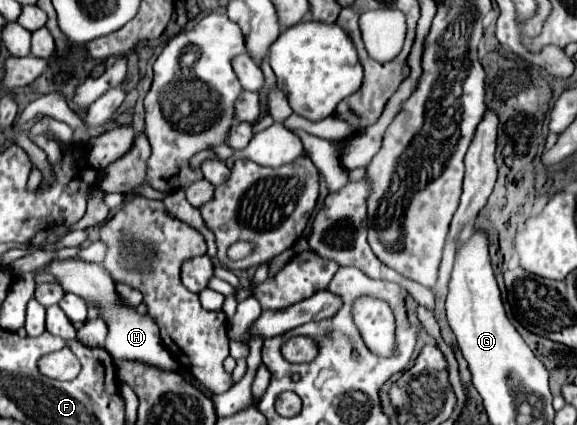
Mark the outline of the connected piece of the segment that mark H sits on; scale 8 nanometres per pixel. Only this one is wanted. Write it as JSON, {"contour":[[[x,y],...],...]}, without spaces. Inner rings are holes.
{"contour":[[[63,259],[63,261],[51,261],[45,267],[45,271],[51,273],[65,291],[79,295],[81,299],[87,301],[87,305],[91,305],[99,311],[99,317],[107,323],[107,329],[109,329],[105,349],[111,353],[113,359],[141,361],[141,363],[147,363],[147,365],[157,367],[161,371],[177,371],[179,369],[179,363],[163,347],[157,323],[149,315],[139,315],[135,307],[129,307],[121,301],[121,297],[115,291],[115,281],[111,279],[109,271],[103,265],[87,263],[81,259]]]}

